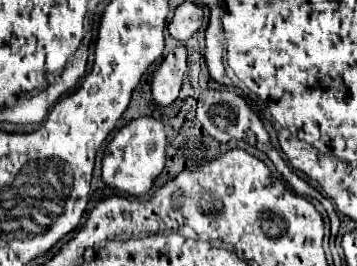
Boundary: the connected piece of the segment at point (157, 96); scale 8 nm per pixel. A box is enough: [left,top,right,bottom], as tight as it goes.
[152,46,188,106]

